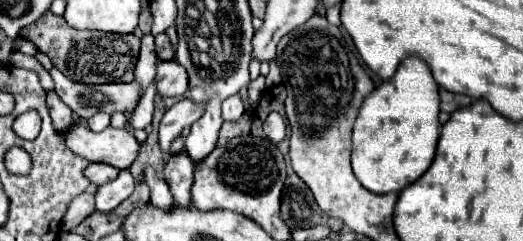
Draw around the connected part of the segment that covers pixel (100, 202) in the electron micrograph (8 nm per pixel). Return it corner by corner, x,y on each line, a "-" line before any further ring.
122,169
114,181
108,181
98,187
96,209
100,211
116,209
128,195
132,195
134,187
136,187
136,179
130,175
128,169

